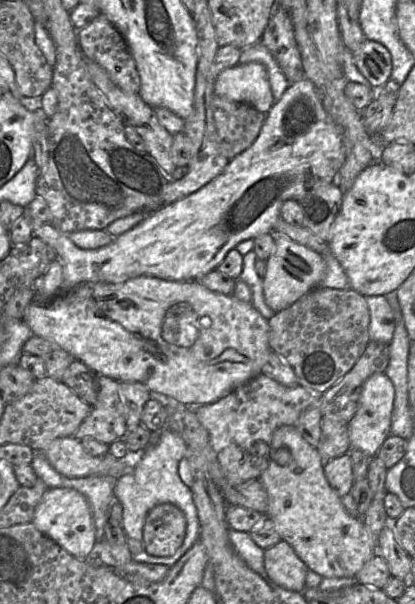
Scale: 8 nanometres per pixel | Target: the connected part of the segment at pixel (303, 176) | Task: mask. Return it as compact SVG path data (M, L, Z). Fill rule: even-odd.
M303 76L299 80L290 83L281 98L276 100L271 109L266 113L263 126L253 144L245 151L232 158L225 169L216 178L196 192L173 203L161 206L159 209L146 216L140 224L115 237L110 244L97 249L81 249L77 247L65 233L51 225L50 222L42 222L39 219L29 219L33 236L39 237L46 244L51 246L56 252L57 259L63 266L63 283L60 291L71 289L84 282L119 283L139 276L152 276L175 281L192 281L212 270L215 270L227 253L230 250L235 249L240 242L247 239L255 239L262 234L274 233L274 225L280 216L282 203L288 199L294 199L299 202L313 188L318 188L331 182L335 182L336 174L342 167L344 159L345 148L342 141L341 131L331 116L323 108L321 99L314 84L306 76Z

